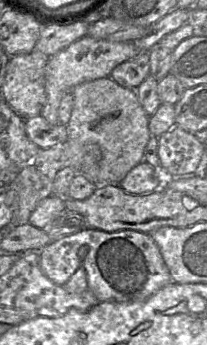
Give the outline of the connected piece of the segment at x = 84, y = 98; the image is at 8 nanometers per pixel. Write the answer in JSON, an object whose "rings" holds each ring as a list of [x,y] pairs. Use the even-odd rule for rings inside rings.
{"rings":[[[111,77],[99,78],[75,85],[71,92],[74,97],[70,119],[67,124],[65,142],[66,166],[71,166],[76,174],[81,174],[97,187],[120,184],[127,173],[144,160],[145,149],[150,140],[149,115],[140,104],[135,89],[123,87]],[[97,143],[102,155],[100,160],[93,159],[85,152],[85,145]]]}

